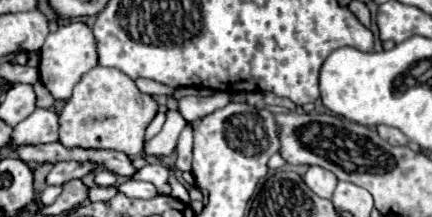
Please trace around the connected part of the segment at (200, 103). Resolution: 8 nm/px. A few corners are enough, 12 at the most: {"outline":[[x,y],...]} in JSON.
{"outline":[[224,91],[212,97],[180,97],[178,113],[198,121],[230,103]]}

